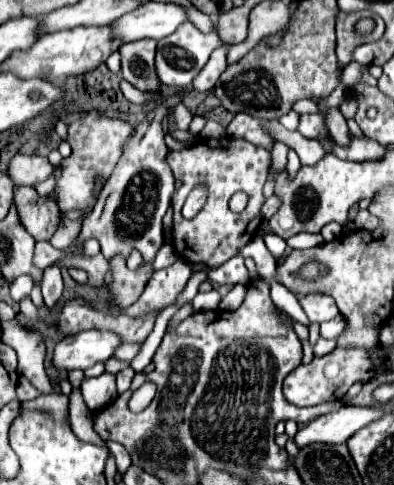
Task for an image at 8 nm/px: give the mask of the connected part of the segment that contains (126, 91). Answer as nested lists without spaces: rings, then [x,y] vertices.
[[[125,80],[121,81],[120,90],[128,101],[136,105],[152,102],[154,98],[152,92],[142,92]]]

